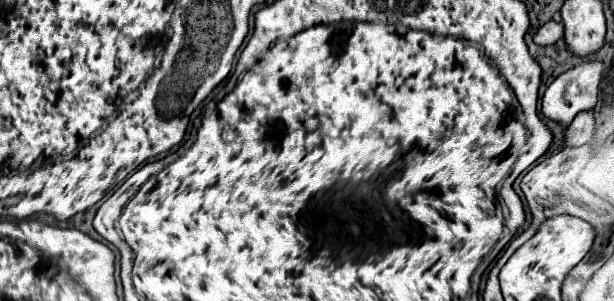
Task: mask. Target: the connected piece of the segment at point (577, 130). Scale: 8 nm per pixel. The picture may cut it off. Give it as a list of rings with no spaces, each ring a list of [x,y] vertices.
[[[584,110],[580,112],[566,130],[566,146],[580,146],[588,144],[594,136],[594,112]]]

